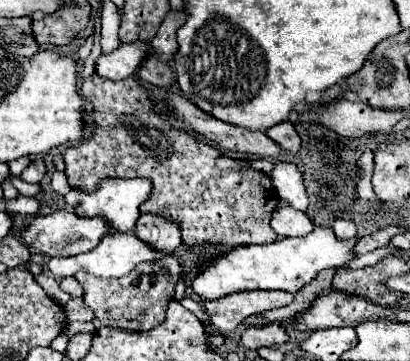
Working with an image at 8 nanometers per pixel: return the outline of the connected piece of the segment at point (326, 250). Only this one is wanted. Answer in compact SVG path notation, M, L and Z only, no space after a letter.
M314 226L314 230L302 238L282 238L272 244L254 244L254 246L238 246L206 264L192 280L192 288L200 298L222 298L226 294L242 292L242 290L286 290L298 292L304 284L316 278L320 270L338 268L356 258L354 246L358 238L340 240L336 238L332 228Z

